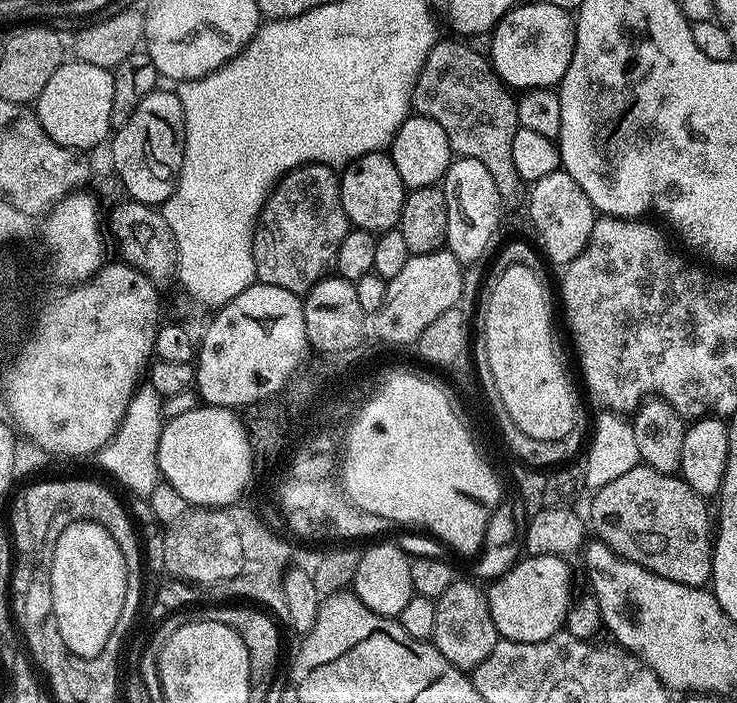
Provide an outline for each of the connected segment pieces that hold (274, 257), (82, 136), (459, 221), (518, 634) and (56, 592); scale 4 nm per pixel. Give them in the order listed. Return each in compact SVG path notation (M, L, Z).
M301 164L290 170L269 192L256 220L256 231L252 234L252 253L257 281L270 286L282 286L282 290L297 294L309 292L317 282L329 275L336 262L338 246L342 246L342 238L346 238L349 227L346 210L342 210L337 169L328 164Z
M72 58L54 70L46 90L34 102L42 130L58 146L91 150L109 139L113 131L110 106L114 103L114 78L109 69Z
M465 156L453 159L444 175L442 187L446 194L446 248L460 260L461 265L469 266L480 260L488 252L496 231L500 228L500 207L502 201L498 194L498 186L494 186L494 178L490 178L490 170L482 166L474 158Z
M525 555L523 558L517 559L507 572L501 572L499 576L495 577L489 583L492 585L487 585L486 595L490 606L490 618L494 618L494 626L503 639L514 642L542 642L564 628L568 605L574 599L568 564L569 561L562 556Z
M92 520L66 526L53 552L50 580L54 624L116 624L130 588L122 550L106 529Z

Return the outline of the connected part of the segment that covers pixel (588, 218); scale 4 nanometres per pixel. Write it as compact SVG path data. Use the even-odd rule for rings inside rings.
M563 170L546 174L546 178L538 178L531 188L528 216L540 239L539 251L548 255L550 263L566 266L571 260L578 258L578 254L582 254L582 250L590 242L598 219L596 207L590 202L590 198L586 198L582 186L578 186L578 182L574 182L574 178L570 178L570 174Z

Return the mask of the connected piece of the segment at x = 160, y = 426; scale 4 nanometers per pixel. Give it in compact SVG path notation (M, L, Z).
M150 386L141 387L132 396L128 413L122 418L112 441L98 453L98 461L121 484L134 495L147 498L162 482L158 466L158 442L166 423L163 413L164 400Z

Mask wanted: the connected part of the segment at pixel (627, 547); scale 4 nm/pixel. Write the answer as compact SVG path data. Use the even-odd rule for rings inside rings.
M643 462L635 464L626 474L606 482L606 486L591 493L592 505L586 512L586 520L596 533L595 539L609 544L622 558L658 574L670 578L670 582L682 582L691 588L705 587L712 579L712 549L714 547L714 520L708 517L709 501L700 496L679 475L659 472Z

